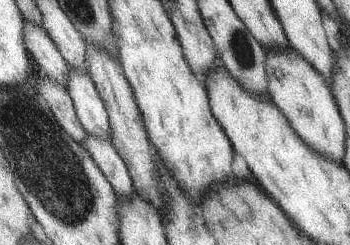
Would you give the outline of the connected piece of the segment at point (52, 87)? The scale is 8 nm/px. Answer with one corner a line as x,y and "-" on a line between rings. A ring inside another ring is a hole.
42,75
37,80
37,92
49,104
49,108
61,128
76,143
82,144
86,132
79,122
71,96
69,96
65,88
59,86
59,84
53,84
53,80
49,80
47,76

